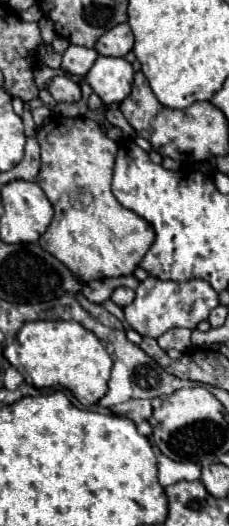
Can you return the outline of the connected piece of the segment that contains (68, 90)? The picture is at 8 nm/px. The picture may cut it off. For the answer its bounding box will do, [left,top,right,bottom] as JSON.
[47,76,81,102]

